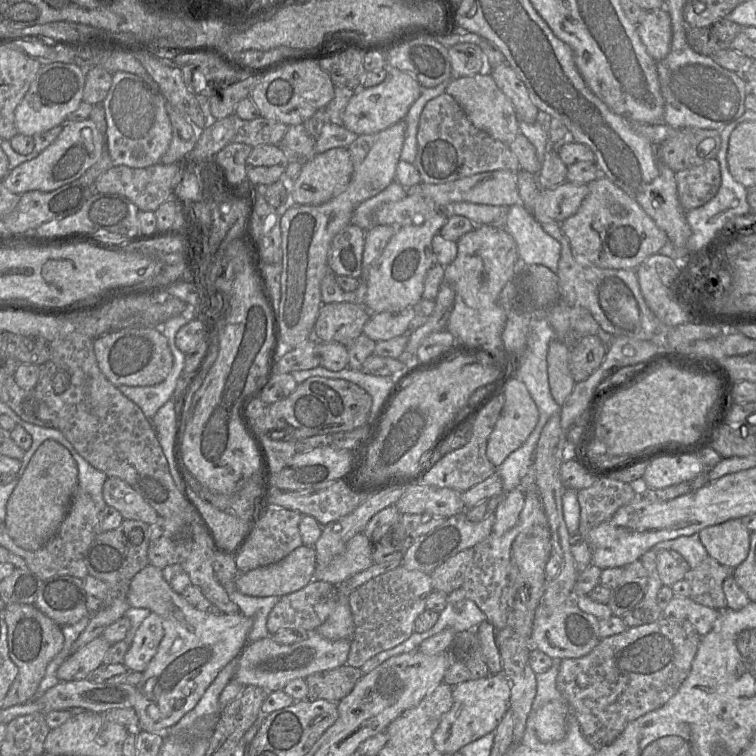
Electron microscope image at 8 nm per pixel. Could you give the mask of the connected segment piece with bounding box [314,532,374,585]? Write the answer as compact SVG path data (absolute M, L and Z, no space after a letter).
M364 532L355 535L346 545L345 551L336 557L323 571L315 570L314 580L323 580L339 585L373 564L370 540Z

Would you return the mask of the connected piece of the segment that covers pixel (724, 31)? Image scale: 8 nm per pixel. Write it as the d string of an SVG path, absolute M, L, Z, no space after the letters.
M722 18L701 28L687 27L687 42L698 54L713 56L716 52L729 49L742 26Z

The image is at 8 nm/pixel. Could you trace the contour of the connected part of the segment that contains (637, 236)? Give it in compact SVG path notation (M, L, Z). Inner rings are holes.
M605 176L588 184L589 192L578 211L564 220L561 230L580 262L603 269L634 269L669 243L667 234L636 200Z

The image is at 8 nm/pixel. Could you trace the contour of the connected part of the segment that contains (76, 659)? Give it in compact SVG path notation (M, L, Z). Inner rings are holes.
M102 635L73 652L57 669L56 676L59 682L86 679L92 671L103 664L110 646Z

